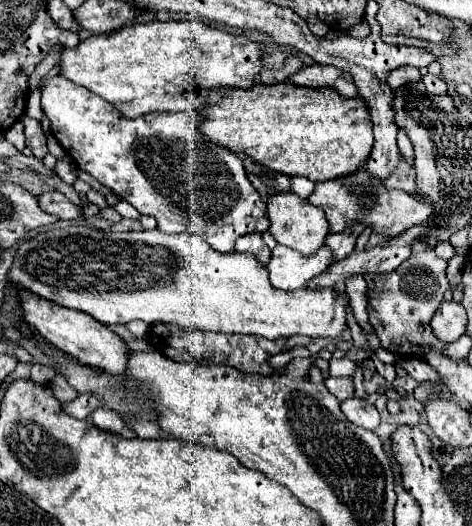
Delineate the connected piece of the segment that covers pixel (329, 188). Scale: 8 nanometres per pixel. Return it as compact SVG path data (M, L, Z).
M361 169L361 171L357 171L353 175L347 175L347 177L315 183L315 189L313 189L309 201L325 211L325 219L327 219L329 229L333 233L343 231L353 221L363 221L367 227L371 225L379 233L383 229L383 233L387 237L399 235L399 233L407 231L409 227L419 225L421 221L425 221L431 215L431 209L433 209L429 203L423 203L423 201L411 197L405 191L383 189L381 181L373 179L367 173L367 169Z

